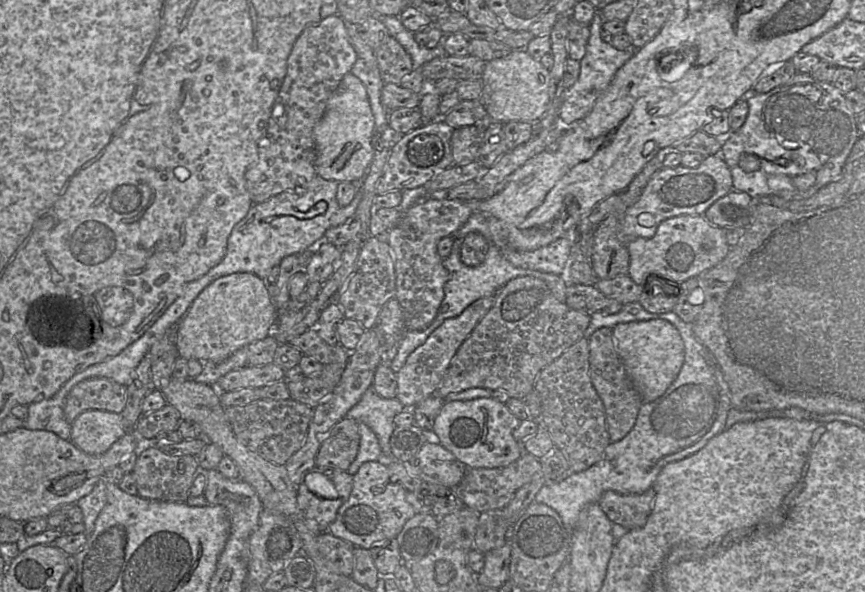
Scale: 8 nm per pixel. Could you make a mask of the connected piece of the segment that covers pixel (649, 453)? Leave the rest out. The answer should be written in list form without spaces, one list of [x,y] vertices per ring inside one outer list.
[[[636,301],[624,304],[615,314],[592,314],[584,336],[590,338],[601,327],[613,328],[619,323],[652,319],[663,319],[672,323],[681,335],[685,347],[685,360],[676,379],[655,401],[642,403],[633,428],[621,440],[610,442],[597,463],[586,470],[572,472],[562,481],[545,483],[534,498],[534,501],[554,509],[565,527],[571,531],[578,521],[581,509],[589,503],[598,503],[605,491],[613,490],[621,494],[645,492],[653,486],[665,464],[697,452],[712,437],[726,429],[727,415],[732,408],[730,389],[719,365],[696,338],[692,323],[684,322],[673,311],[648,312]]]

